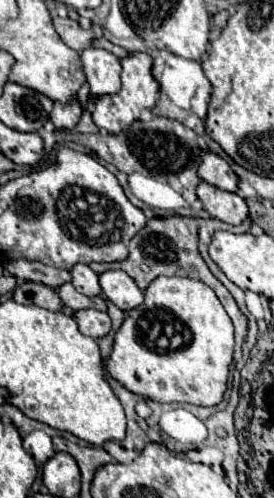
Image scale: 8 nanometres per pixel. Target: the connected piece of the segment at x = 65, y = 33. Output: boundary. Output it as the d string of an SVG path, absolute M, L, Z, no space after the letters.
M54 18L52 22L54 22L56 32L64 40L64 44L70 46L76 52L82 52L82 50L90 48L92 46L92 40L98 38L98 34L92 28L90 30L84 30L76 20L70 20L70 18Z

